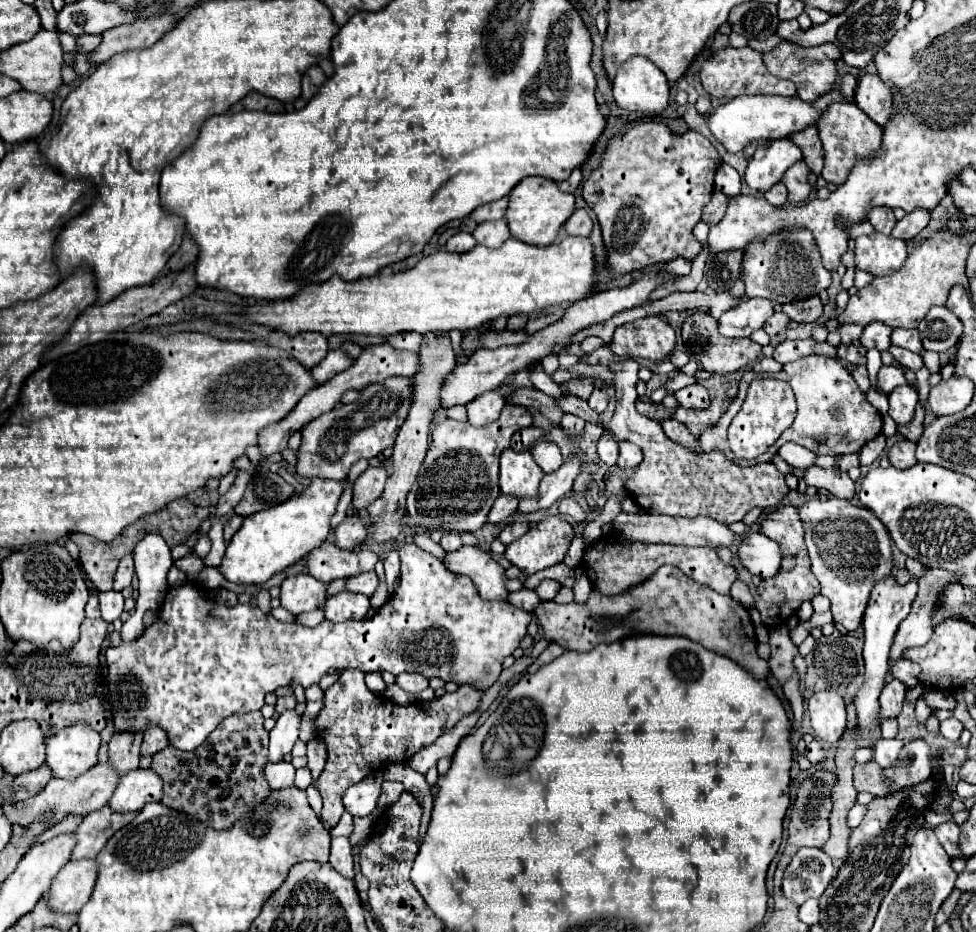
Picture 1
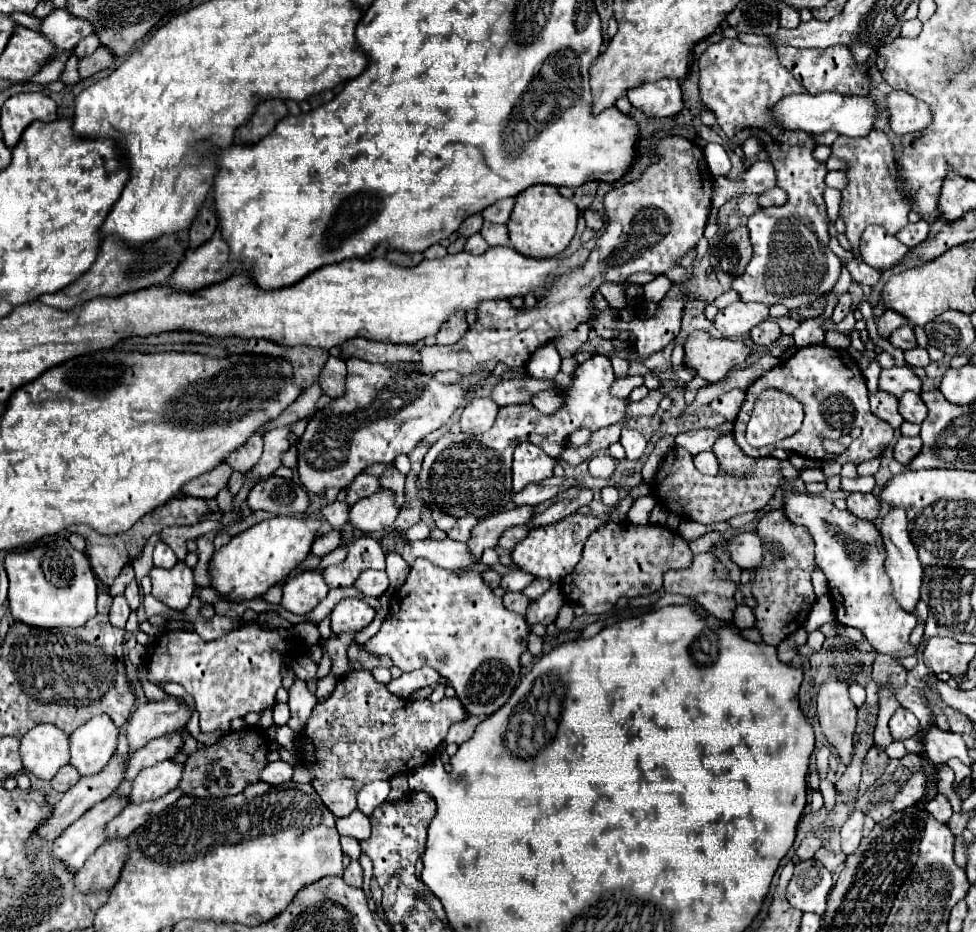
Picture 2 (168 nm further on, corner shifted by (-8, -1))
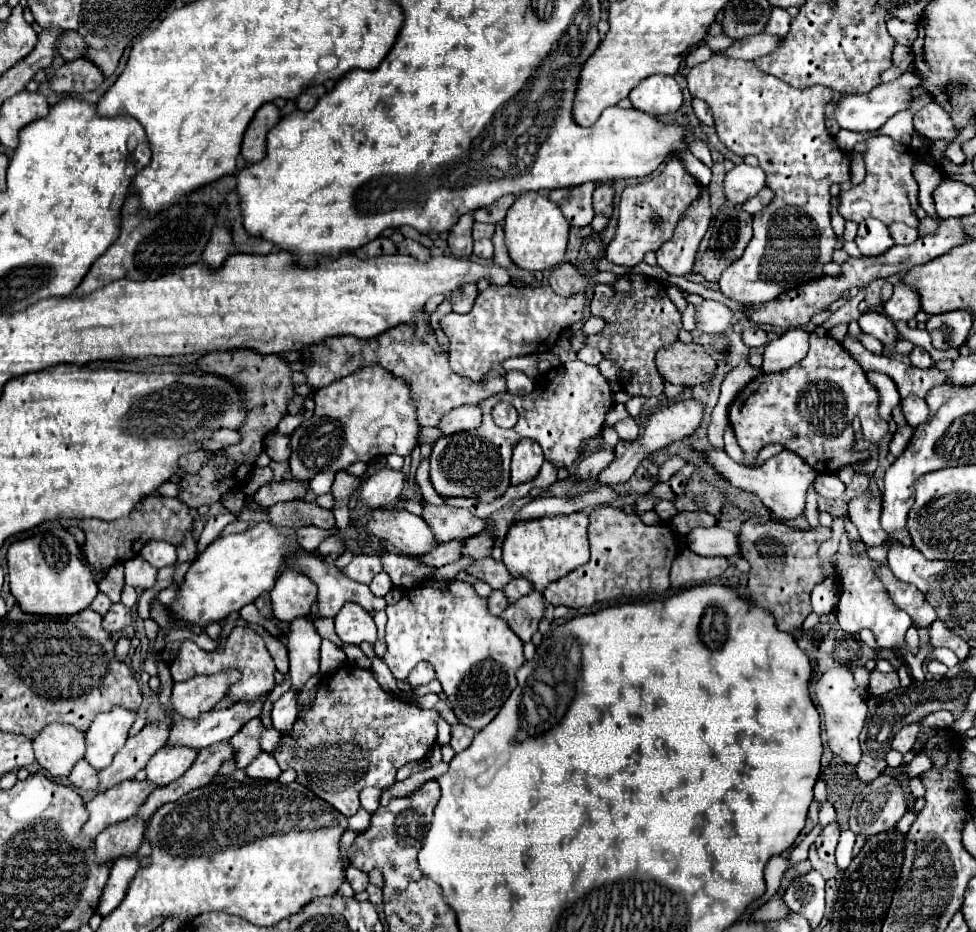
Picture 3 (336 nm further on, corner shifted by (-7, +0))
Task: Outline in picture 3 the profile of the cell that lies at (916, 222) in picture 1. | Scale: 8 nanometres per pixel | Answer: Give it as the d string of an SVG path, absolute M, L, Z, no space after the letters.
M896 222L894 226L888 226L892 238L896 244L912 244L916 238L918 238L918 230L916 228L910 228L906 224L900 224Z

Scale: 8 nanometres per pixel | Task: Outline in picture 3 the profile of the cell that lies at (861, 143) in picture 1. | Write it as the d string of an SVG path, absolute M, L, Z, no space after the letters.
M888 136L870 138L866 144L868 144L868 152L864 152L866 180L864 184L840 192L838 212L842 214L844 220L852 220L858 224L868 218L878 218L886 226L894 222L904 222L908 226L918 228L920 220L916 212L912 212L912 202L910 202L910 194L918 194L918 184L912 174L912 168L918 162L916 156L910 154L908 146L898 144Z

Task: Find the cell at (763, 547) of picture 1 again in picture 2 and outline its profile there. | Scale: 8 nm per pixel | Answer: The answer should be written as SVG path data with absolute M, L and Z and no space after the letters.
M739 533L727 543L727 551L731 559L741 567L755 571L763 565L763 539L757 533Z

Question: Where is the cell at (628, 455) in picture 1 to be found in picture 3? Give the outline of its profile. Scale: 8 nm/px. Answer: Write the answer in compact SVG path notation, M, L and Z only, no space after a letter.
M624 418L624 420L616 422L614 428L622 440L636 440L638 438L638 424L634 418Z

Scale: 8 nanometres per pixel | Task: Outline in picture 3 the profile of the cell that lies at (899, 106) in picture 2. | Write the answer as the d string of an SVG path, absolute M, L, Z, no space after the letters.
M930 102L920 112L916 112L914 128L928 140L946 140L948 144L958 136L952 118L936 102Z

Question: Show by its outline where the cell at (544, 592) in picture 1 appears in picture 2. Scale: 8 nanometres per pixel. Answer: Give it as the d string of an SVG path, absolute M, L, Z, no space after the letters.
M535 579L529 587L525 587L525 595L529 597L529 599L539 599L545 591L549 591L551 589L551 581L547 581L547 579Z

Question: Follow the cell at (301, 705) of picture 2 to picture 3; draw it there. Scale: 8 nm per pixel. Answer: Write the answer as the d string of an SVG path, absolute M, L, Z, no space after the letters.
M300 616L290 624L288 654L292 688L300 690L312 676L320 672L320 634L308 616Z

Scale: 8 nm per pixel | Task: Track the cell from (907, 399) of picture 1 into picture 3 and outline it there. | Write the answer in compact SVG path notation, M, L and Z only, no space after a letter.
M908 396L902 400L902 412L906 422L916 428L920 422L928 420L928 404L920 396Z

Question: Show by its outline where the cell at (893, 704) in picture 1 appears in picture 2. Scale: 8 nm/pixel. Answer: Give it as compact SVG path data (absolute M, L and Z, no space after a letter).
M899 707L899 709L891 715L889 729L891 729L891 735L893 735L895 741L901 741L901 739L905 739L905 737L915 735L917 727L919 727L917 717L915 717L909 709L905 709L905 707Z

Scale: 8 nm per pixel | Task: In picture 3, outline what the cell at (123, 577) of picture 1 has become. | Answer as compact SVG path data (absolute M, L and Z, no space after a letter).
M114 564L106 576L98 582L98 588L112 600L112 602L120 602L120 592L124 588L124 566L122 564Z

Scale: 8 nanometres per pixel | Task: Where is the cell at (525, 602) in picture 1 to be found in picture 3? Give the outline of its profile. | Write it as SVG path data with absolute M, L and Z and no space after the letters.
M492 590L492 594L488 596L488 612L500 616L506 606L508 606L508 600L502 596L502 592L500 590Z

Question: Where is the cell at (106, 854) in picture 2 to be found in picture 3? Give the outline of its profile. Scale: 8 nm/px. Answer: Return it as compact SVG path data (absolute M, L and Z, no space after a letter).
M128 818L126 822L116 822L108 826L104 832L96 836L96 858L100 864L108 860L116 860L120 856L136 854L142 836L146 830L146 822L142 818Z

